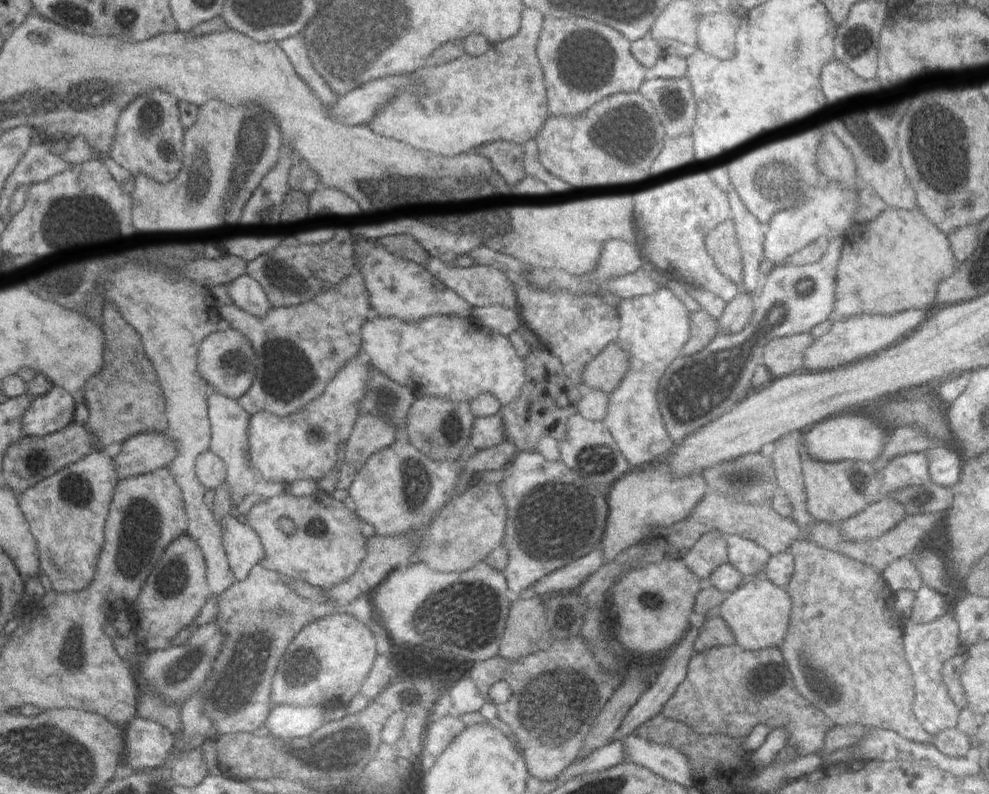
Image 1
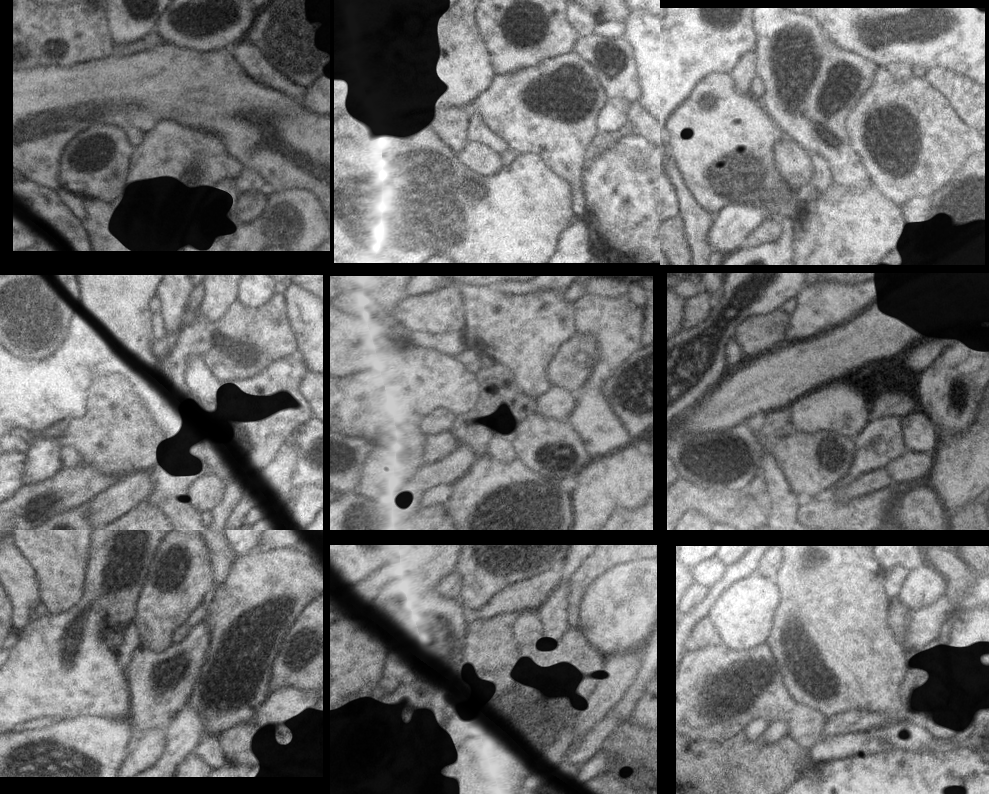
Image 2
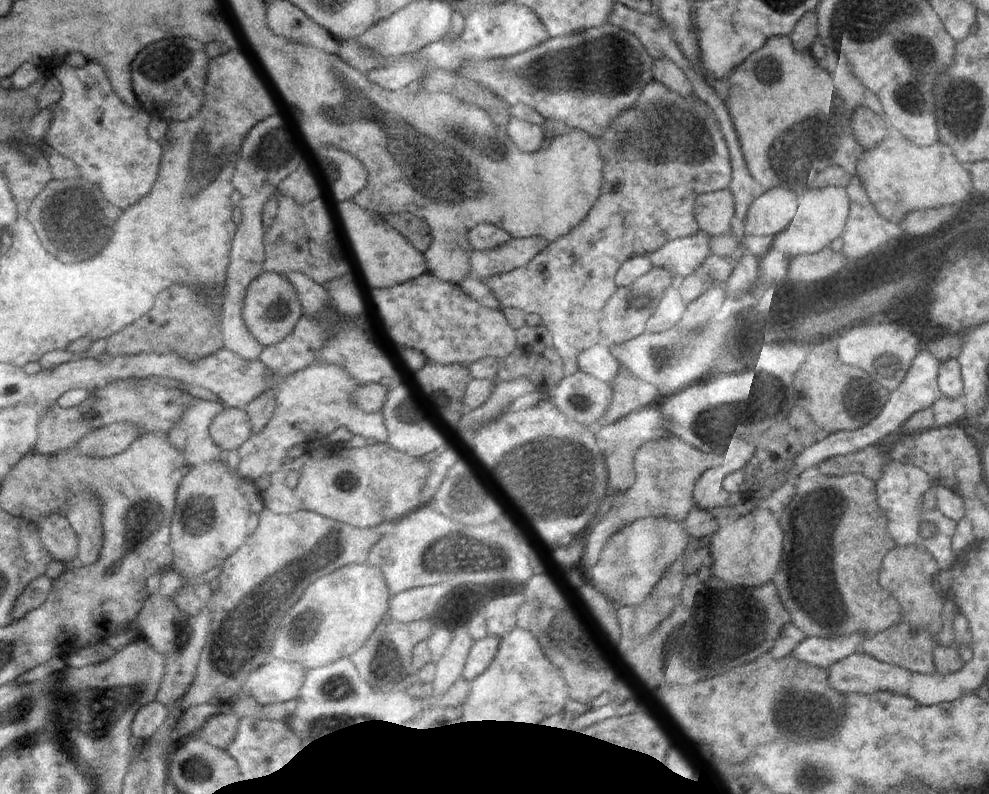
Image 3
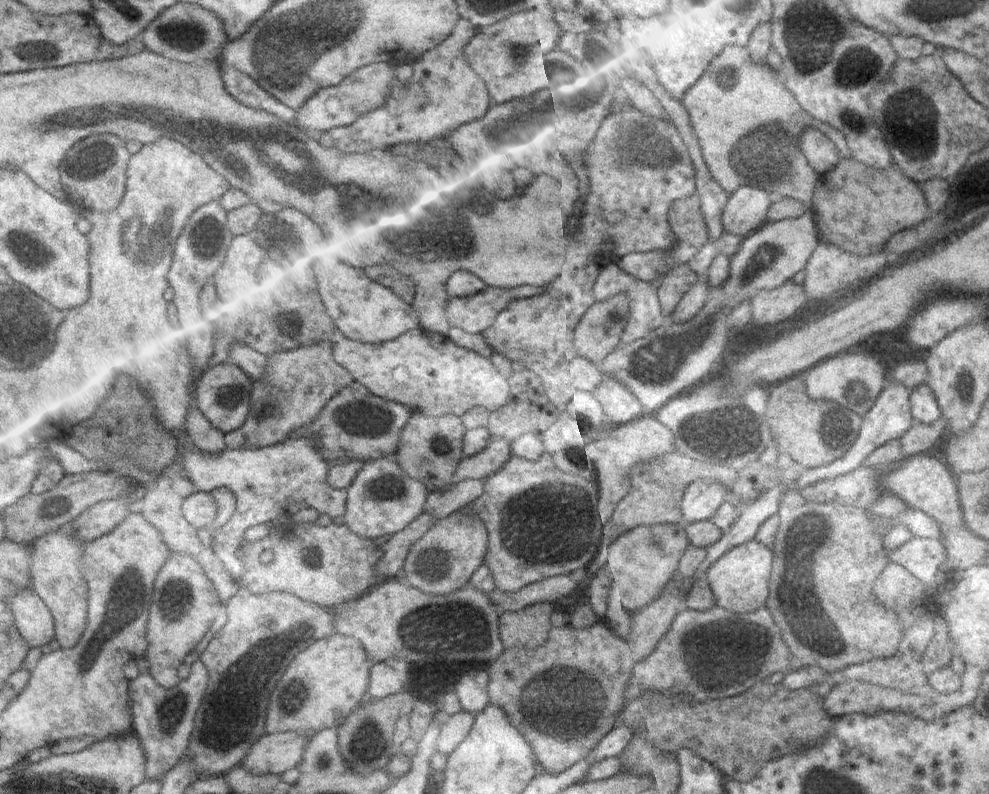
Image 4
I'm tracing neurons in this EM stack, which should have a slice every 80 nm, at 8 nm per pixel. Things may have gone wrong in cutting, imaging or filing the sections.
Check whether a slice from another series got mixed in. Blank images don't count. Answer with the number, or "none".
none

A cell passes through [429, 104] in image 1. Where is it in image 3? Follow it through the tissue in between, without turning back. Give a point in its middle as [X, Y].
[508, 29]

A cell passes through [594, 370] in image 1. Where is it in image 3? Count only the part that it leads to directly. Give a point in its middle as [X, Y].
[625, 316]

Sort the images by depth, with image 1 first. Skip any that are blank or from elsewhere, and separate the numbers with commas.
1, 2, 4, 3

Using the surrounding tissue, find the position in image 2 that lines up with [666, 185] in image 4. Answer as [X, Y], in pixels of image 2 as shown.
[657, 199]

